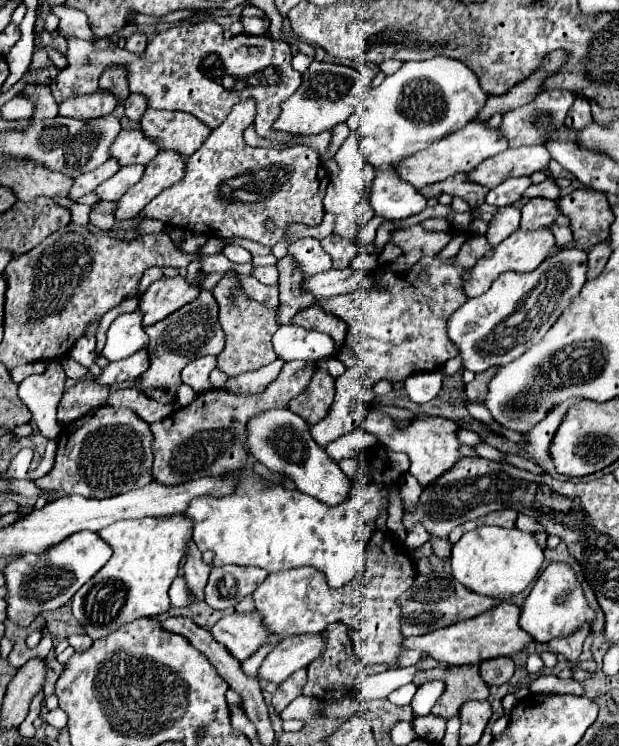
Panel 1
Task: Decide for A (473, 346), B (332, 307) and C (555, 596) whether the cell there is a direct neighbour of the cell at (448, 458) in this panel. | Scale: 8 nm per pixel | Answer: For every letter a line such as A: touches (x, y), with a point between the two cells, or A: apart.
A: apart
B: touches (363, 417)
C: apart

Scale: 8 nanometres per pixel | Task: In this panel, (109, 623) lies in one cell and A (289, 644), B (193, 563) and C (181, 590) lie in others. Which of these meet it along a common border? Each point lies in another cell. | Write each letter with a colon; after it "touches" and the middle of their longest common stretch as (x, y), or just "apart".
A: apart
B: touches (186, 550)
C: touches (169, 588)

